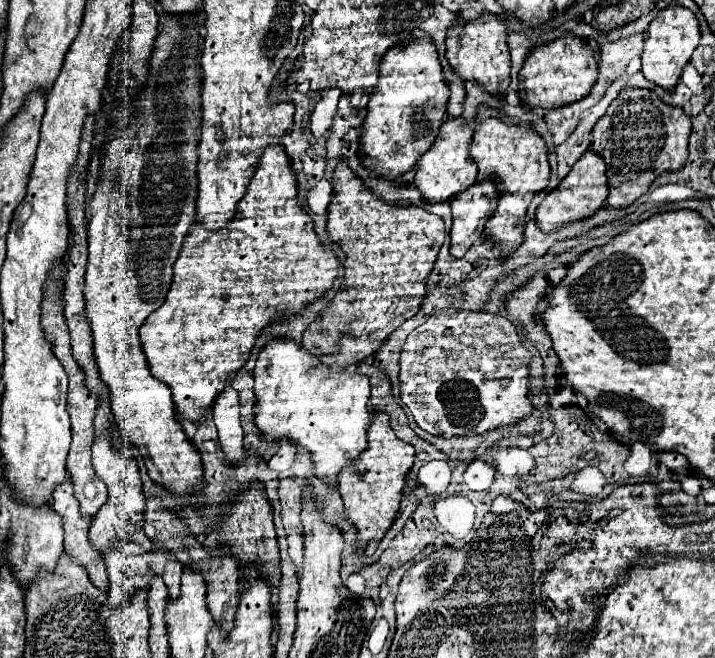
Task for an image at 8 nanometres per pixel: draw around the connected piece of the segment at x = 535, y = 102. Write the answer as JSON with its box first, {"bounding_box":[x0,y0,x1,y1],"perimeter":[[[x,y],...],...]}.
{"bounding_box":[519,34,597,108],"perimeter":[[[565,34],[545,46],[537,46],[527,56],[519,72],[519,98],[529,108],[561,108],[577,100],[583,100],[597,82],[597,60],[591,48],[587,48],[573,34]]]}

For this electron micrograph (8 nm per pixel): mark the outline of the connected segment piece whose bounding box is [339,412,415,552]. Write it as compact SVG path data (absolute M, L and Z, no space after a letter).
M381 412L373 414L373 422L369 428L369 448L355 460L355 464L351 464L349 468L345 468L345 472L341 472L339 480L339 494L345 504L345 518L359 534L355 544L357 552L365 550L369 542L381 540L389 530L389 526L395 522L403 496L405 476L411 470L413 462L415 462L415 448L393 436L389 420L385 420Z

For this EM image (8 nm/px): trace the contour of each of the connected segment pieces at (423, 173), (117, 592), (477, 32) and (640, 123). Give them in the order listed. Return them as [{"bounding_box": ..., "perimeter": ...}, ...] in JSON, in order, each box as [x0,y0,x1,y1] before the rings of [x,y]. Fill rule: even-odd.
[{"bounding_box":[413,118,477,204],"perimeter":[[[447,118],[441,124],[433,146],[415,164],[415,180],[413,180],[413,184],[421,192],[423,202],[429,202],[429,204],[445,202],[445,200],[453,198],[455,194],[459,194],[459,192],[463,192],[463,190],[467,190],[469,186],[475,184],[477,166],[473,164],[473,160],[469,156],[471,138],[473,138],[473,128],[471,128],[471,124],[467,120]]]},{"bounding_box":[105,544,183,606],"perimeter":[[[121,544],[111,546],[105,554],[105,564],[107,564],[107,574],[109,574],[109,606],[125,606],[137,590],[149,590],[151,588],[151,578],[161,576],[165,580],[165,586],[169,590],[169,596],[179,596],[181,588],[181,572],[183,566],[173,560],[171,552],[149,552],[149,554],[139,554],[139,556],[123,556],[121,554]]]},{"bounding_box":[447,14,509,96],"perimeter":[[[481,14],[469,24],[457,22],[447,36],[447,60],[461,80],[479,84],[489,94],[505,96],[509,88],[509,48],[507,48],[507,24],[493,14]]]},{"bounding_box":[591,90,691,208],"perimeter":[[[621,90],[603,120],[593,128],[591,150],[607,164],[611,208],[627,208],[647,192],[651,182],[663,172],[677,172],[687,162],[691,118],[675,106],[659,102],[651,90]]]}]

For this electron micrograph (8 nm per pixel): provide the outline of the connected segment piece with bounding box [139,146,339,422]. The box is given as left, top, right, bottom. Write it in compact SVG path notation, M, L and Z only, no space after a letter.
M269 146L265 150L265 154L261 156L259 160L259 166L255 170L255 176L247 188L247 194L245 198L239 202L237 206L237 214L235 214L235 220L229 222L223 230L217 230L217 232L209 232L205 228L201 228L199 224L193 224L189 236L185 238L183 242L183 248L181 248L181 254L175 262L175 276L173 276L173 284L169 288L169 294L163 302L161 308L157 308L147 320L145 324L139 328L139 336L141 336L141 344L143 344L143 352L147 356L147 364L149 364L149 370L151 374L165 382L171 392L173 392L173 402L175 402L175 410L177 410L177 420L179 422L199 422L203 416L205 416L205 410L209 410L215 402L215 398L225 390L227 386L227 378L231 372L243 368L243 364L249 360L249 352L257 340L257 336L261 334L261 330L265 326L271 326L275 322L283 322L283 320L291 320L295 314L299 314L307 304L315 302L317 298L321 298L327 290L331 290L335 278L337 278L337 256L333 254L333 250L329 250L327 246L323 246L313 230L313 222L309 218L309 214L299 206L299 198L297 198L297 174L293 172L291 168L291 162L289 162L289 156L285 154L283 146Z

